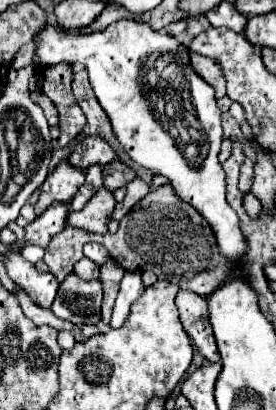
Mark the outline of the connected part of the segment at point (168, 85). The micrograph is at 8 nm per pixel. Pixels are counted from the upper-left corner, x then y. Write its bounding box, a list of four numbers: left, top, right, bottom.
[33,20,231,210]

